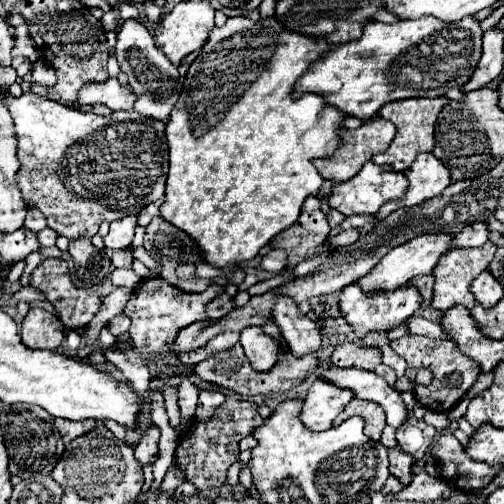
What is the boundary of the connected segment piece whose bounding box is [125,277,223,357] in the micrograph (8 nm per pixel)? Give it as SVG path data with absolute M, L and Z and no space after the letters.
M161 277L141 281L125 305L125 315L131 319L131 327L127 331L125 343L129 347L133 347L137 353L143 353L145 357L159 357L161 347L165 347L165 345L171 347L181 329L185 329L197 321L207 321L205 307L219 293L223 293L223 287L217 283L209 285L201 293L185 293L185 291L169 285Z

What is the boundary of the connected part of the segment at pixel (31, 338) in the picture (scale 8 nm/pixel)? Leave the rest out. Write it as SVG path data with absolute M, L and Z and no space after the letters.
M29 309L21 323L21 339L29 349L57 349L63 339L63 323L45 309Z

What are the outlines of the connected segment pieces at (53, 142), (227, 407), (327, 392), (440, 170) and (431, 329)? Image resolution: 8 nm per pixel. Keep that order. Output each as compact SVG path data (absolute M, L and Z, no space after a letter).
M23 93L19 99L5 95L5 101L15 121L15 133L19 139L19 189L27 205L37 205L45 213L47 225L55 229L57 235L65 235L69 239L93 237L103 221L137 215L149 203L163 199L169 165L165 121L143 117L137 111L119 111L109 117L83 113L75 107L37 97L33 93Z
M227 397L225 403L215 411L211 421L195 423L191 435L179 441L175 461L185 471L185 477L189 483L197 487L197 491L217 489L227 479L227 469L233 465L235 455L239 451L239 441L255 431L255 427L261 427L263 419L257 413L257 405L251 401L239 401L233 397Z
M317 379L303 401L301 421L311 431L325 431L331 427L333 419L345 409L345 405L351 401L351 391L331 387L331 383L325 383L323 379Z
M423 153L415 159L413 167L405 171L409 187L403 195L403 199L391 199L391 203L385 203L379 209L379 215L375 219L385 219L389 213L403 209L403 207L415 207L427 199L433 199L433 195L441 195L443 189L451 183L449 169L435 159L433 153Z
M411 317L407 321L407 327L411 333L417 333L417 335L425 335L429 339L447 339L447 331L439 325L439 323L433 323L433 321L427 321L423 317Z

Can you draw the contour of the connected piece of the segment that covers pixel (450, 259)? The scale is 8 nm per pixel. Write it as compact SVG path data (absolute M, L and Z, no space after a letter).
M485 243L483 247L475 247L475 249L453 249L443 259L439 259L437 267L433 269L433 277L435 277L433 303L431 303L433 309L449 311L455 305L471 309L475 305L475 297L469 291L469 283L475 279L475 275L479 275L481 271L487 269L487 265L491 263L493 255L495 255L493 243Z

